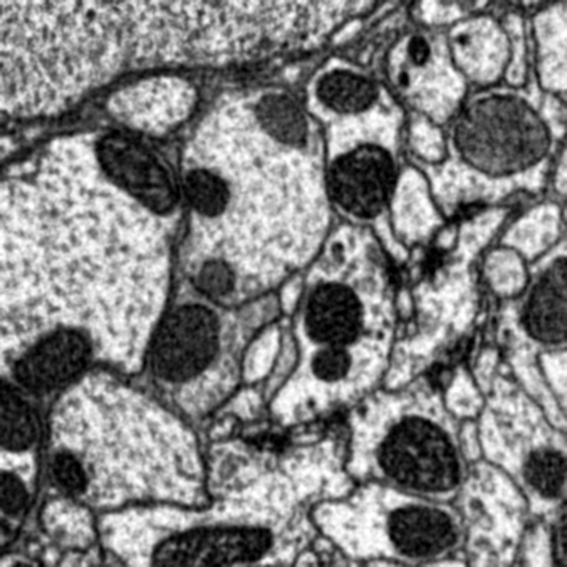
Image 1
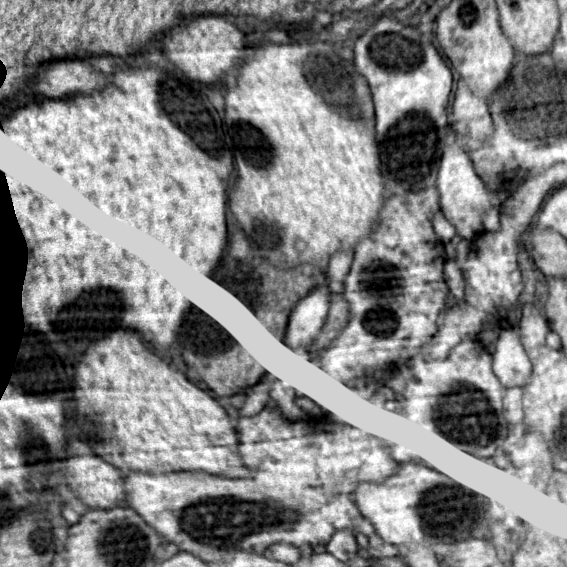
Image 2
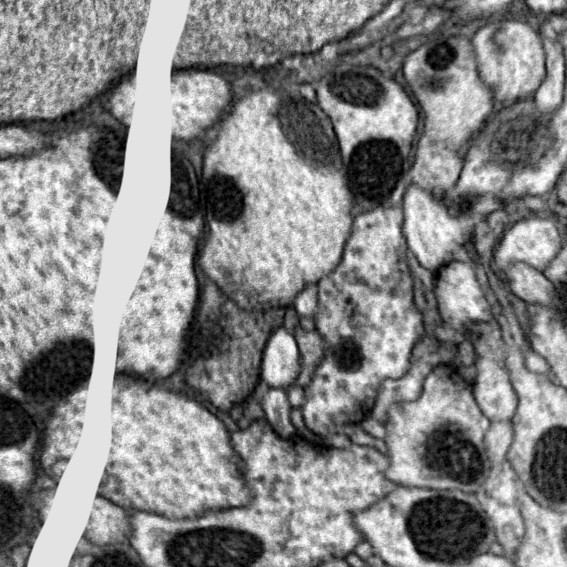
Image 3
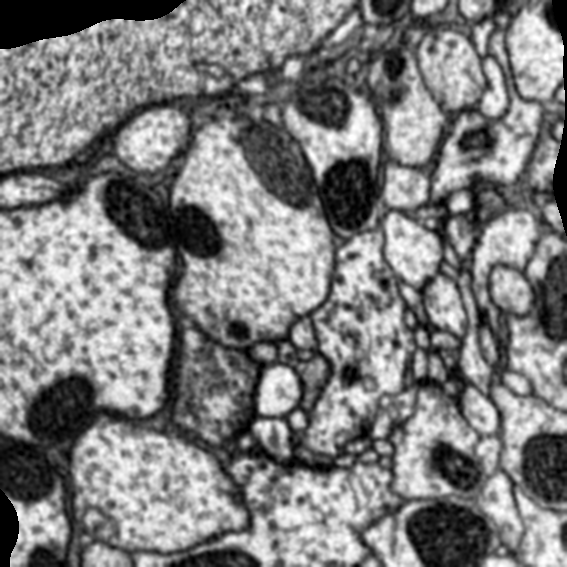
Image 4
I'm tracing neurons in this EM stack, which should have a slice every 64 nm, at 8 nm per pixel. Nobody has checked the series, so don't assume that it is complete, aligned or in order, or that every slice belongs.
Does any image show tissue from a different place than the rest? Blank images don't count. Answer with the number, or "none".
none

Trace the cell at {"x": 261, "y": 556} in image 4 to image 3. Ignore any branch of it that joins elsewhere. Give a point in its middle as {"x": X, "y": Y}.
{"x": 304, "y": 498}

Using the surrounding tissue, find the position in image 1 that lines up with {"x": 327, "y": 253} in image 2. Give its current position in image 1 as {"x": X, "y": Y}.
{"x": 277, "y": 290}

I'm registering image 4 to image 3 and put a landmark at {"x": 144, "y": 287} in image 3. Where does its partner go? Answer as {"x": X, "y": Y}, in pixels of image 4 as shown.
{"x": 111, "y": 320}

